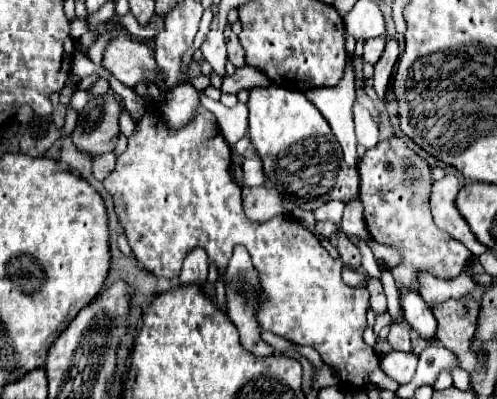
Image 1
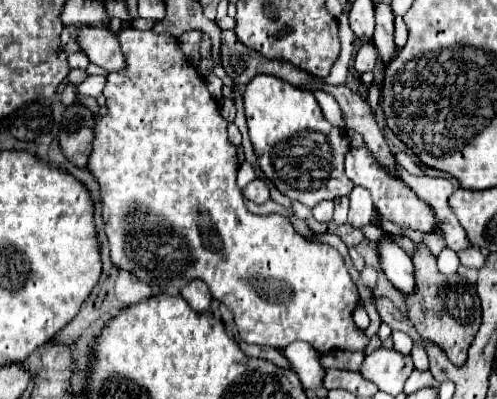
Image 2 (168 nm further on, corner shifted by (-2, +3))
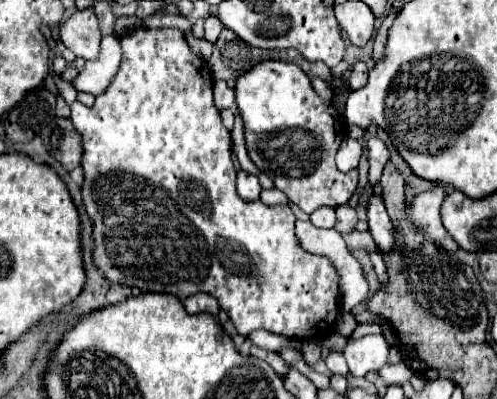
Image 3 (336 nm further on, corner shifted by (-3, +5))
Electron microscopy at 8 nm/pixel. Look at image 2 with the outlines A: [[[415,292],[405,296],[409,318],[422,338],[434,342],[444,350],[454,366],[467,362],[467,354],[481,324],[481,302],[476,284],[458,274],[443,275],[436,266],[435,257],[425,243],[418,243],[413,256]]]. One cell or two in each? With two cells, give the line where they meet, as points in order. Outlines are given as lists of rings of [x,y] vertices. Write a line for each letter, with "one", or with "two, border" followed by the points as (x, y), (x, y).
A: one

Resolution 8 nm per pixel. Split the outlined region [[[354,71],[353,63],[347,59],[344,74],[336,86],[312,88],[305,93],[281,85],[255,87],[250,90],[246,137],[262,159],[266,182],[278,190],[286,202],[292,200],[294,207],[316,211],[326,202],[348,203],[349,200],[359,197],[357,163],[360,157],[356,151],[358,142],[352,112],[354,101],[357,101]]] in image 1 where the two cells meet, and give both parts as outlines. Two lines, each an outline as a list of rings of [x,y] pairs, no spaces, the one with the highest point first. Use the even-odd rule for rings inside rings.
[[[347,59],[344,74],[336,86],[312,88],[305,92],[308,100],[330,125],[336,141],[340,143],[344,160],[351,168],[357,167],[360,160],[356,151],[358,142],[352,112],[354,101],[357,101],[354,71],[353,63]]]
[[[281,85],[252,88],[248,105],[248,123],[246,137],[253,144],[253,148],[262,159],[265,179],[270,186],[282,195],[288,202],[294,202],[292,206],[303,210],[316,211],[326,202],[340,201],[348,203],[349,200],[359,197],[359,174],[357,167],[347,166],[340,143],[330,129],[316,106],[312,105],[302,91],[289,89]]]

